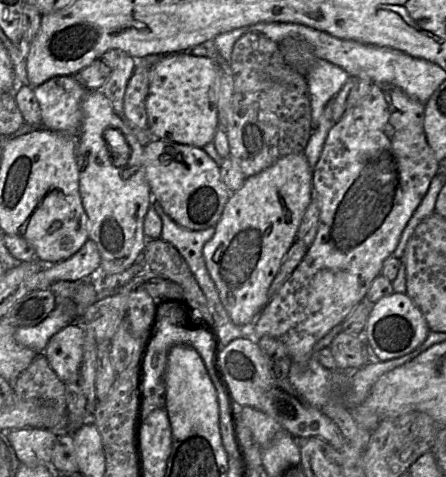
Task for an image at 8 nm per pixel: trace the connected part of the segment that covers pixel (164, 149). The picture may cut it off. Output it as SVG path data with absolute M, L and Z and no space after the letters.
M158 139L152 140L144 146L143 155L146 179L153 197L152 205L158 202L174 222L189 230L198 231L216 226L231 192L221 179L220 166L203 148Z

